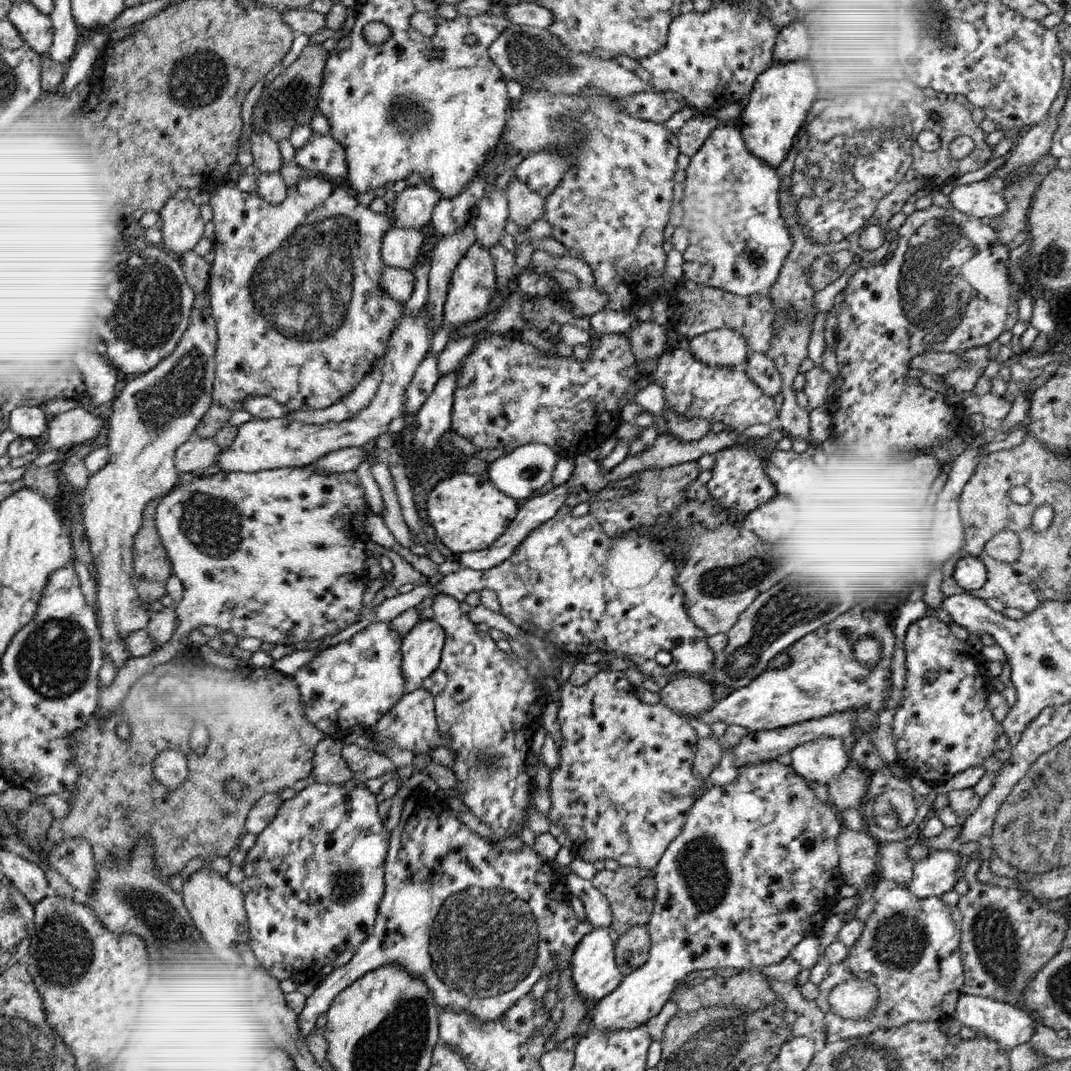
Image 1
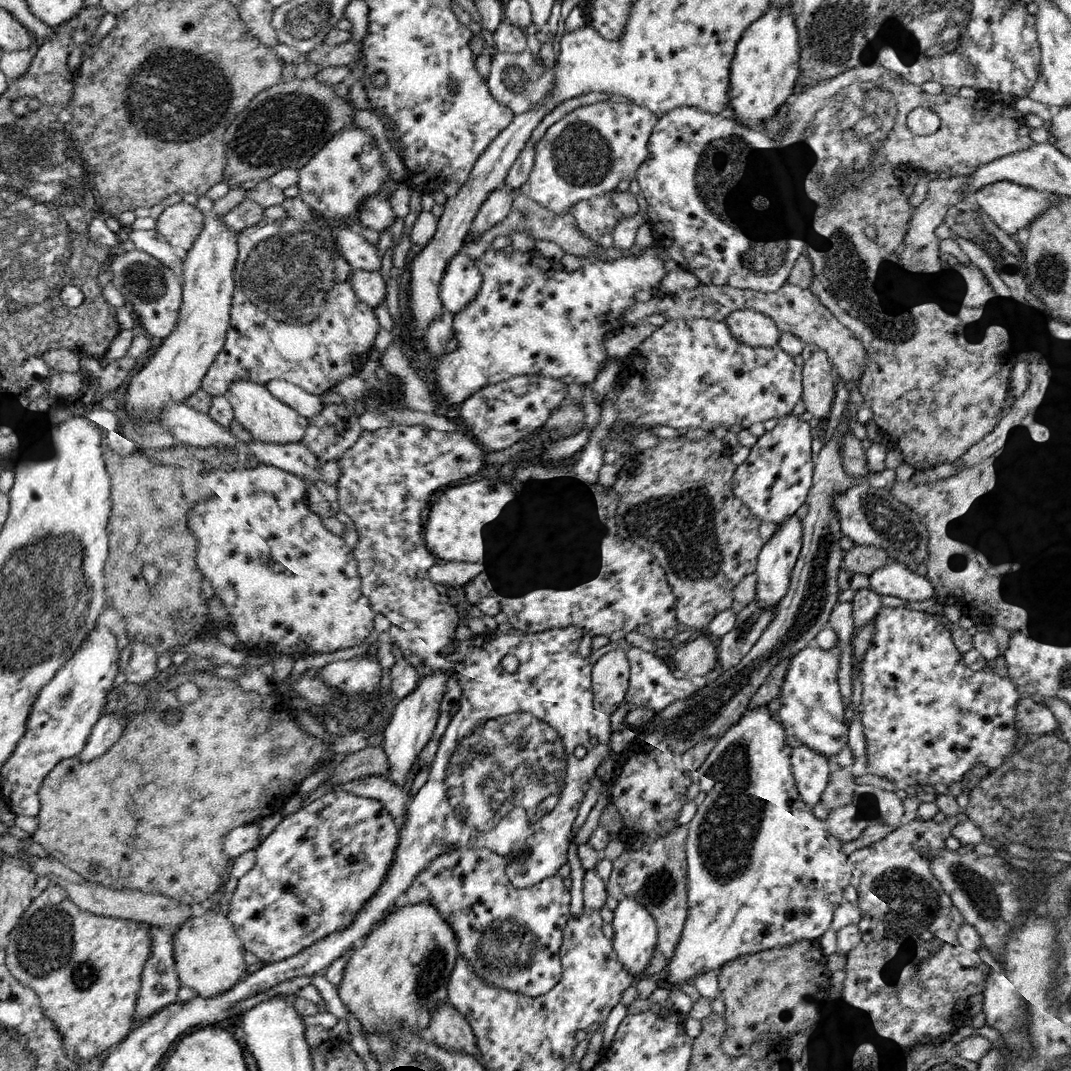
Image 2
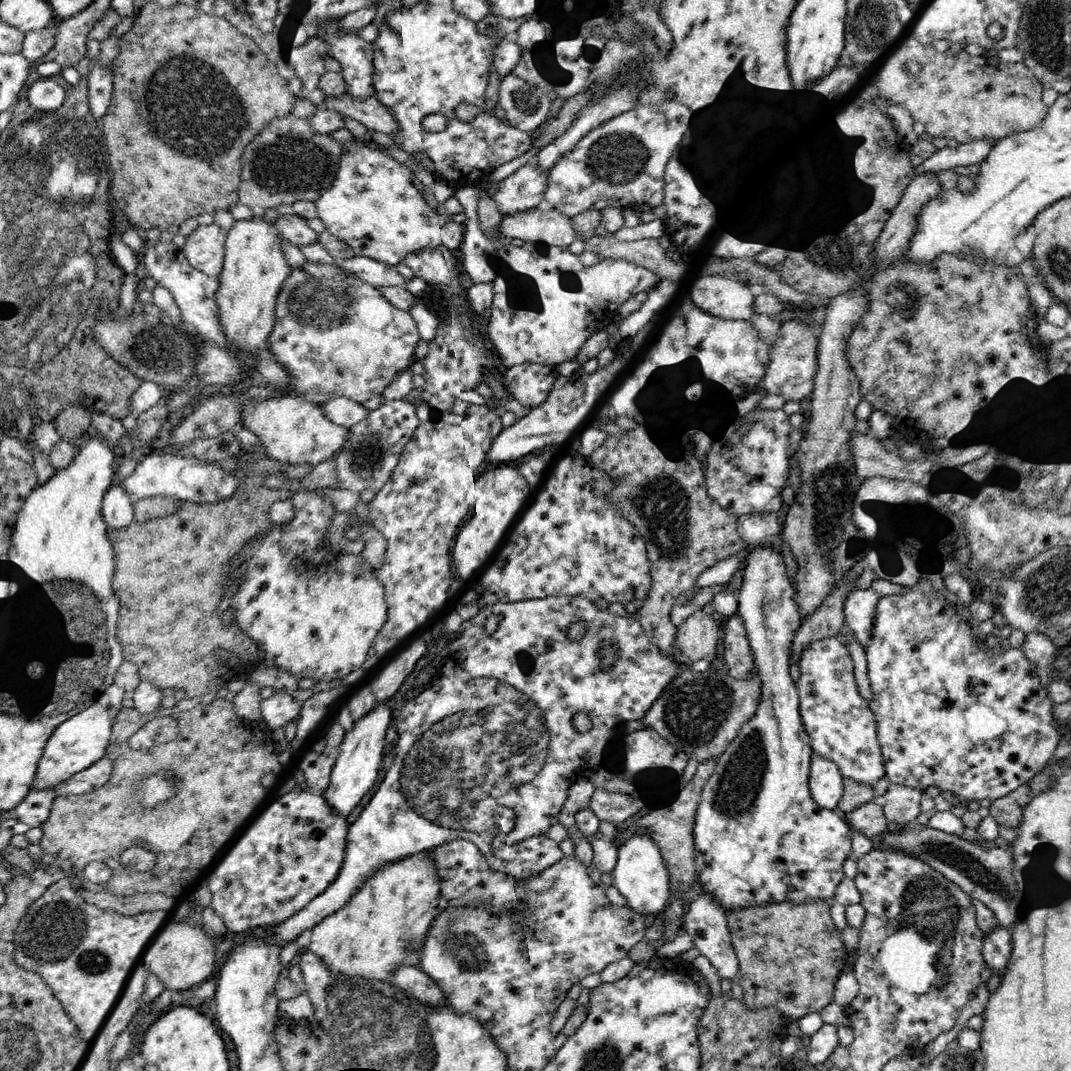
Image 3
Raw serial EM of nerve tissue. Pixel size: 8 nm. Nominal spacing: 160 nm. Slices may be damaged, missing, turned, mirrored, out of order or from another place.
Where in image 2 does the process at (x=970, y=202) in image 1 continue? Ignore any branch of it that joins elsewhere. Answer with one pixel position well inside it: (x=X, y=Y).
(x=1012, y=206)

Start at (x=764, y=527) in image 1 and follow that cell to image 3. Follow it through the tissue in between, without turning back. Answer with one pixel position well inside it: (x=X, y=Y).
(x=766, y=839)

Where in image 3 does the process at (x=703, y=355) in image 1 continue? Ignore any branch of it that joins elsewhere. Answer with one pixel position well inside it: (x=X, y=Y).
(x=722, y=297)

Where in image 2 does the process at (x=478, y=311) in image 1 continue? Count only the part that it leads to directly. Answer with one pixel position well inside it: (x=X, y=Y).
(x=462, y=284)

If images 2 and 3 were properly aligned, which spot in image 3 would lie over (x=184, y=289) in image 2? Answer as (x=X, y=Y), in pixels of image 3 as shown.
(x=209, y=325)

